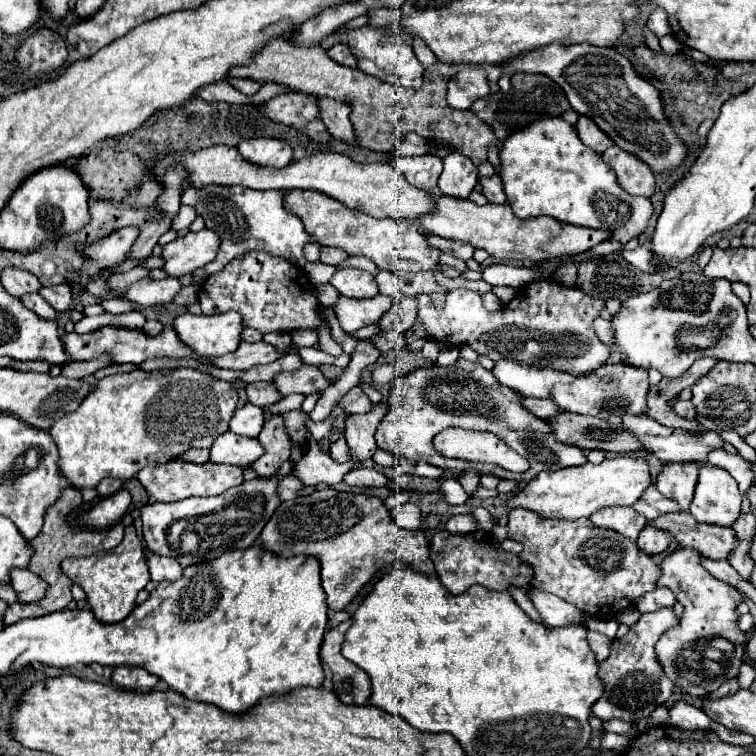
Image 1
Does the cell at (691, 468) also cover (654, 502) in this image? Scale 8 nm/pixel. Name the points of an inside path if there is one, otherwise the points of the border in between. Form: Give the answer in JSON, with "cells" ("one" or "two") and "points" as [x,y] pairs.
{"cells":"two","points":[[655,485],[658,488],[658,491],[662,495],[664,495],[664,497],[668,497],[668,499],[673,499],[675,502],[678,502],[680,512]]}

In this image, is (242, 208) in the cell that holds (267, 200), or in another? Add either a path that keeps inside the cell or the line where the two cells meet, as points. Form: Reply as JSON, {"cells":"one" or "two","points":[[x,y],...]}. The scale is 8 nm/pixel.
{"cells":"one","points":[[255,205]]}

